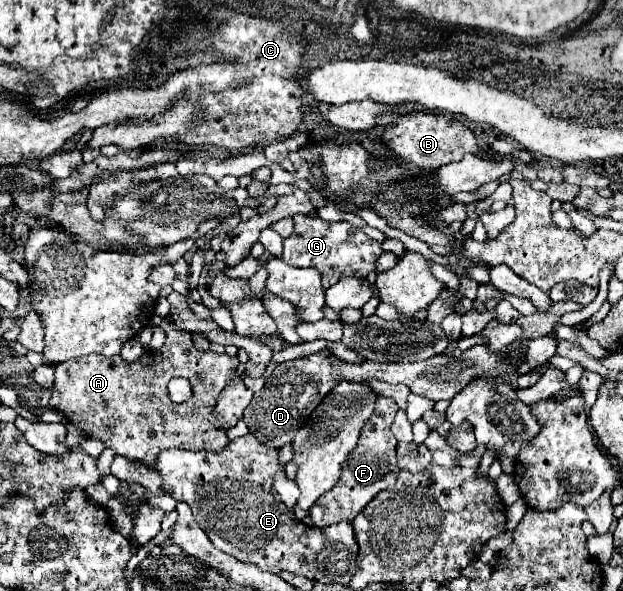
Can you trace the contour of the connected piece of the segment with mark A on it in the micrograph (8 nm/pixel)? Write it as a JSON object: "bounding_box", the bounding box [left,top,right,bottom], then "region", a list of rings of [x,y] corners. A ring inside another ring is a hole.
{"bounding_box":[49,316,239,464],"region":[[[155,316],[153,324],[161,324],[161,328],[165,328],[167,340],[161,350],[145,352],[135,362],[127,362],[121,356],[105,358],[99,354],[61,362],[55,368],[55,384],[51,388],[49,406],[63,412],[65,418],[89,438],[103,440],[115,454],[143,464],[151,464],[151,460],[155,460],[155,456],[165,448],[223,450],[229,444],[227,434],[225,430],[211,428],[211,424],[207,424],[207,416],[211,416],[221,390],[231,380],[233,368],[239,366],[239,358],[215,354],[211,350],[197,350],[191,334],[187,330],[179,330],[171,320]],[[173,376],[193,379],[191,386],[195,404],[171,401],[167,394],[167,382]]]}

